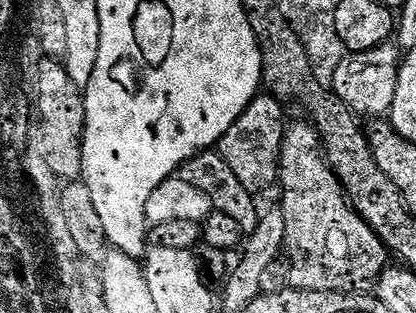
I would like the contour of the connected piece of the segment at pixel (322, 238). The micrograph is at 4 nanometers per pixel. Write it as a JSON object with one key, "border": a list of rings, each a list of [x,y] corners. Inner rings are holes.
{"border":[[[301,119],[287,126],[280,148],[278,189],[284,194],[278,207],[286,219],[283,252],[289,259],[288,285],[323,293],[355,293],[360,285],[380,280],[390,257],[380,237],[348,203],[340,181],[328,166],[311,121]]]}

